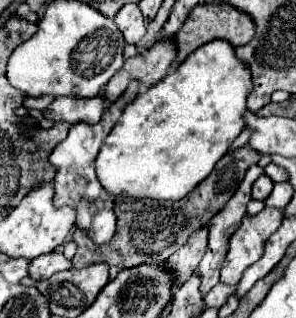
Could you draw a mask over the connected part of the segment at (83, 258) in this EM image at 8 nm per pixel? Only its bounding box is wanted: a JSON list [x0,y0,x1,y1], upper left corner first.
[73,145,259,279]

